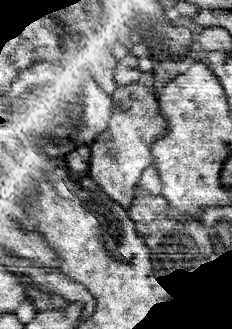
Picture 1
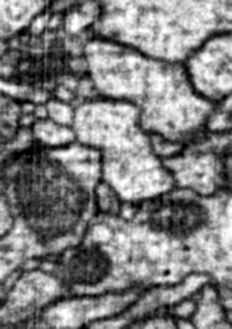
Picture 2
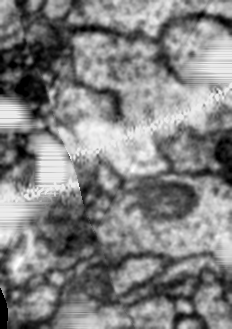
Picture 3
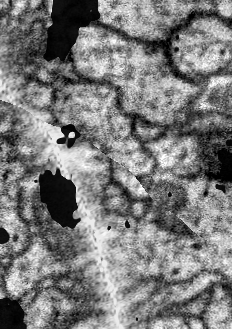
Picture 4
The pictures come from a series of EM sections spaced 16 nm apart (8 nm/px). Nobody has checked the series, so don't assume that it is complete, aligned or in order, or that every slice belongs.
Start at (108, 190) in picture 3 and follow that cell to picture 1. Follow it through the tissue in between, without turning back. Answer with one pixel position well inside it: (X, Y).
(79, 162)

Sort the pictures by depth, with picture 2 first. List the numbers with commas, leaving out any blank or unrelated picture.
2, 4, 1, 3

